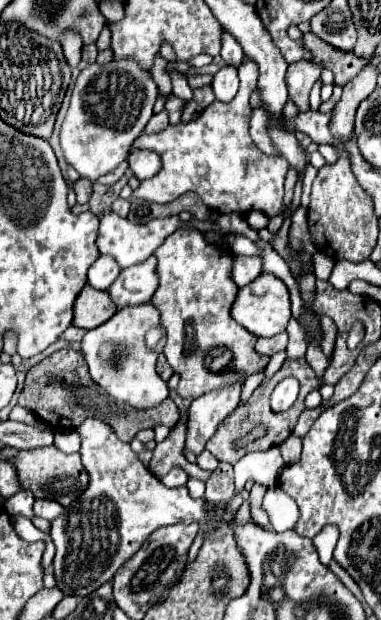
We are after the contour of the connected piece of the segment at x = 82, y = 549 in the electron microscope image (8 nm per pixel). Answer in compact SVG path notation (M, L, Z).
M89 418L83 422L83 426L77 428L81 434L81 462L89 474L89 486L79 496L77 502L71 502L61 516L57 516L51 522L51 540L57 548L53 558L55 568L55 580L57 588L65 596L89 596L93 590L109 582L115 572L143 546L143 542L153 534L153 530L171 526L171 524L191 524L203 520L203 526L221 526L221 518L215 514L215 510L209 514L205 512L205 500L193 500L185 486L179 488L167 488L161 484L137 458L137 454L131 450L129 444L121 442L109 426L105 426L97 418Z

